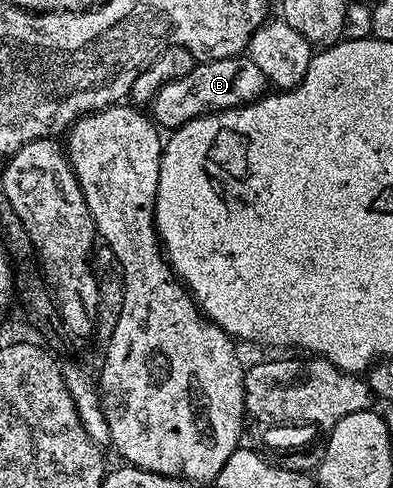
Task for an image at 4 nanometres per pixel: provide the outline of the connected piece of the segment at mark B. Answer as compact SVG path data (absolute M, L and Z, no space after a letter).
M243 54L197 62L196 67L186 73L186 77L178 77L156 91L150 104L150 115L161 128L175 129L186 125L191 119L253 103L265 94L268 86L268 78L262 69L258 69L258 65L254 65L254 61Z

